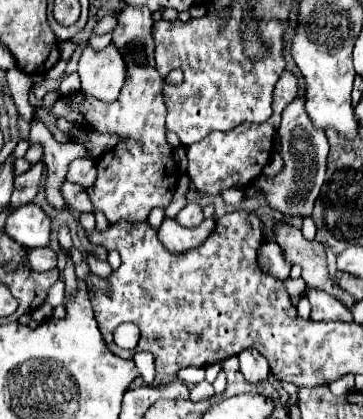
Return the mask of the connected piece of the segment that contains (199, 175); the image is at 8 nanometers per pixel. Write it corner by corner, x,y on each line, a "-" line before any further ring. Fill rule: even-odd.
285,70
279,78
279,84
275,86
275,100
273,100
273,116
263,124
253,122
241,122
235,126
235,130
229,132
211,132
203,142
195,142
187,148
189,168
187,174
193,180
193,184
203,190
205,194
221,194
227,188
247,188
261,176
263,168
269,164
269,158
273,154
273,136
277,134
281,114
289,102
297,96
299,78

